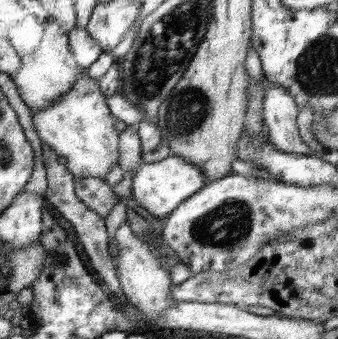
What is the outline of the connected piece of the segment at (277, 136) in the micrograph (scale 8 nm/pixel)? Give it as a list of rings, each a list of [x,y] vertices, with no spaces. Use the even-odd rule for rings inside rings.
[[[266,84],[266,98],[263,106],[263,122],[269,129],[269,143],[280,152],[311,157],[311,150],[301,139],[297,129],[297,115],[299,107],[296,106],[291,94],[280,87]]]

